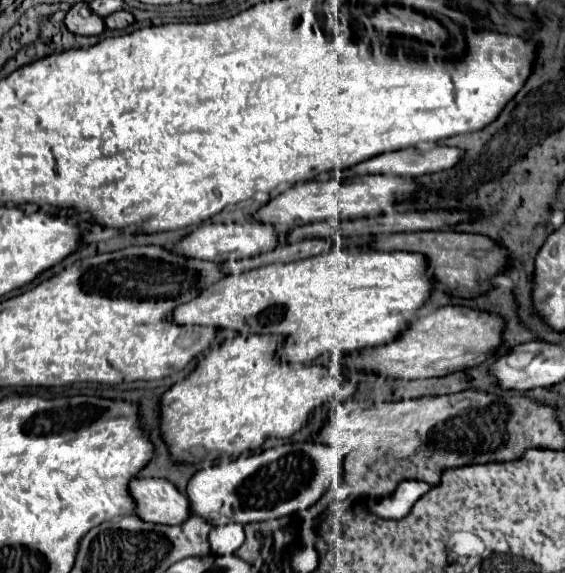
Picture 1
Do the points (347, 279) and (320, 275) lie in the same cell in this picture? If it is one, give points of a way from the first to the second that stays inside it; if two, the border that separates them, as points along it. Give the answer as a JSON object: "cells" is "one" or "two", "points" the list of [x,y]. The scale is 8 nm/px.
{"cells":"one","points":[[333,279]]}

